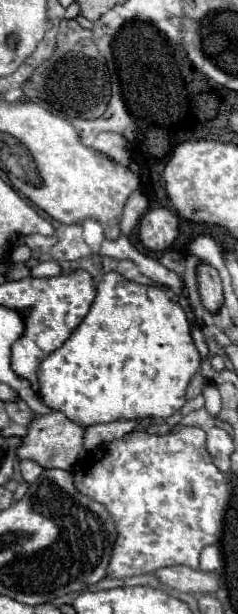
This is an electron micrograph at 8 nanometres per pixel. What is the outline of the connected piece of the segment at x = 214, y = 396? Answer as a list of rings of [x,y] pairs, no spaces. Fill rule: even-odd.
[[[207,383],[205,389],[203,389],[203,397],[205,397],[205,409],[211,413],[211,415],[217,415],[221,411],[221,395],[219,391],[215,389],[215,385]]]

